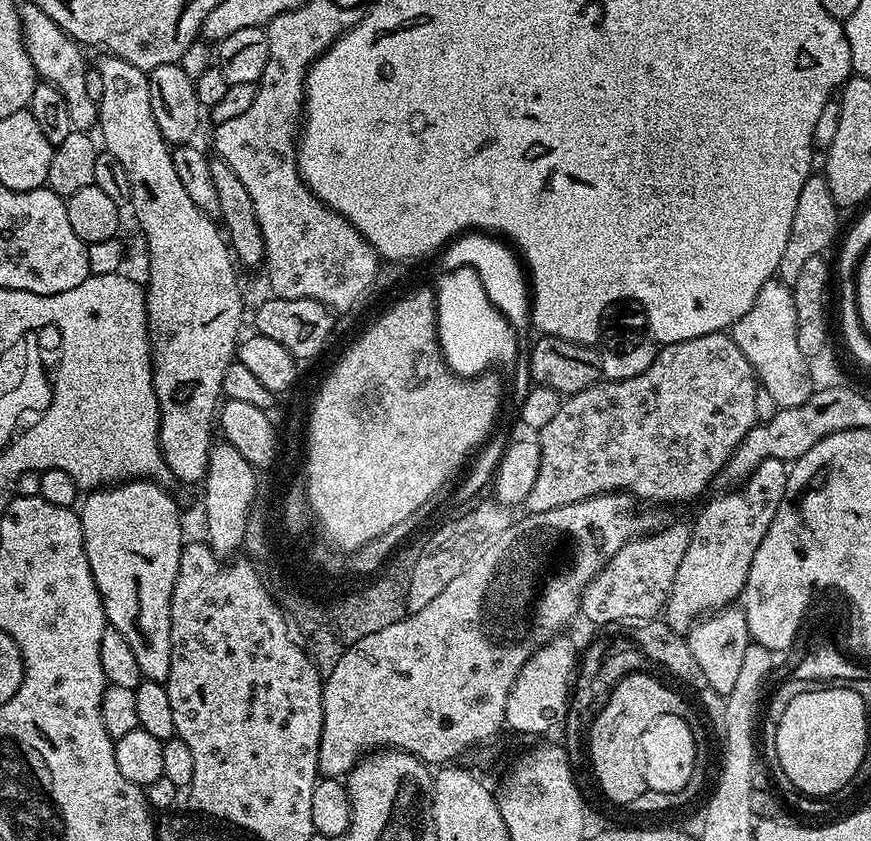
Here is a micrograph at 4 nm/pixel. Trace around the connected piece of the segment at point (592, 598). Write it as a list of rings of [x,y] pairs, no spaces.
[[[672,524],[661,527],[655,534],[640,537],[639,540],[631,540],[629,544],[622,546],[614,558],[606,562],[606,566],[586,586],[586,590],[580,599],[580,616],[588,619],[592,624],[620,624],[623,620],[643,622],[655,620],[665,611],[668,603],[668,595],[674,586],[674,574],[678,574],[678,562],[686,554],[686,546],[690,528],[685,524]]]

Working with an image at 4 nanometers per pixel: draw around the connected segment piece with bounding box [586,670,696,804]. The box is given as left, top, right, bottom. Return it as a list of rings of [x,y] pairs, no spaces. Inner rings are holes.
[[[629,671],[624,679],[617,682],[616,689],[610,694],[586,737],[586,752],[592,755],[596,784],[612,804],[632,804],[646,792],[644,770],[640,767],[638,755],[640,736],[646,726],[650,726],[650,722],[658,722],[658,718],[666,714],[674,714],[689,722],[695,721],[695,710],[674,689],[667,688],[662,681],[640,671]]]

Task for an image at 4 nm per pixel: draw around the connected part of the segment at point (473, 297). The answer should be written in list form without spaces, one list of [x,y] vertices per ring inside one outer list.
[[[470,266],[443,271],[438,280],[436,288],[436,323],[439,330],[440,348],[443,350],[444,360],[448,364],[448,368],[458,376],[471,378],[483,375],[491,368],[504,366],[513,369],[516,362],[516,354],[518,352],[518,343],[520,337],[516,333],[516,329],[508,323],[505,316],[499,312],[488,296],[480,281],[475,269]]]

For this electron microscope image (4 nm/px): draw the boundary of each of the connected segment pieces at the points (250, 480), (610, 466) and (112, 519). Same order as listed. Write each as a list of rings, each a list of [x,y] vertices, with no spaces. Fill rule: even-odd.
[[[227,442],[213,443],[208,469],[202,481],[204,524],[208,527],[206,543],[221,558],[235,557],[244,547],[247,520],[258,491],[256,476],[258,476],[257,469],[253,468],[250,462],[246,462],[246,458],[242,458],[242,454],[234,450],[234,446],[230,446]]]
[[[727,331],[715,332],[714,334],[702,334],[702,338],[690,338],[686,342],[674,342],[663,345],[657,351],[654,362],[650,362],[647,370],[642,374],[634,374],[634,378],[625,380],[606,380],[592,384],[586,390],[576,392],[567,397],[561,403],[558,414],[546,422],[546,426],[538,429],[540,441],[540,465],[538,466],[538,478],[534,478],[534,488],[524,499],[523,507],[528,512],[541,512],[542,510],[554,510],[558,506],[570,506],[579,500],[586,500],[591,496],[601,496],[603,492],[627,492],[636,497],[640,502],[656,504],[684,504],[695,496],[700,496],[708,488],[708,483],[717,475],[723,473],[728,464],[728,459],[736,452],[736,447],[746,438],[746,434],[758,422],[754,410],[754,396],[758,387],[756,372],[746,362],[746,354],[738,350],[738,346],[732,341]]]
[[[121,482],[115,486],[97,488],[83,497],[78,511],[84,531],[86,558],[104,600],[104,617],[108,619],[110,627],[126,638],[138,662],[141,677],[164,682],[170,674],[170,602],[186,537],[180,525],[180,508],[175,498],[168,496],[167,490],[156,484],[159,483]]]

